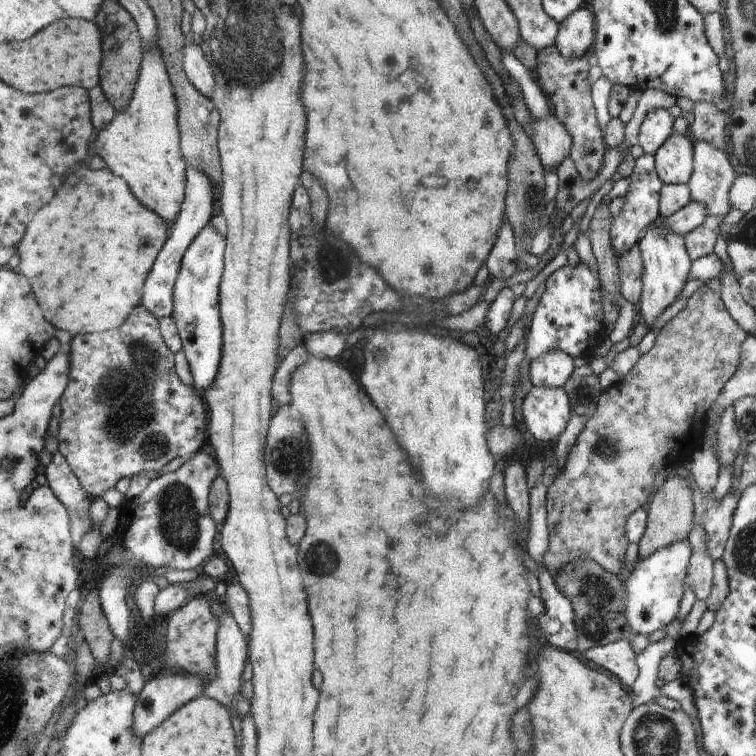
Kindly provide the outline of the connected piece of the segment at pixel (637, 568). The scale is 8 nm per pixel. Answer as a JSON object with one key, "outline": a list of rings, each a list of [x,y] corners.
{"outline":[[[684,541],[663,547],[640,559],[624,574],[626,623],[635,635],[648,636],[675,620],[685,592],[685,579],[692,552]]]}

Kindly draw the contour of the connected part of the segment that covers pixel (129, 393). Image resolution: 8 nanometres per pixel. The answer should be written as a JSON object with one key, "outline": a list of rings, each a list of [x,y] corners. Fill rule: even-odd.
{"outline":[[[138,304],[138,308],[134,308],[133,315],[130,316],[130,319],[122,327],[102,333],[74,336],[68,349],[72,357],[72,371],[69,388],[66,390],[65,396],[61,401],[63,410],[61,415],[59,450],[66,456],[74,473],[80,478],[81,484],[93,500],[103,498],[108,490],[116,488],[116,484],[122,478],[133,477],[142,473],[150,476],[161,473],[170,462],[173,462],[180,456],[190,457],[194,455],[194,452],[204,444],[204,440],[206,440],[206,412],[204,412],[204,402],[198,398],[196,389],[192,385],[184,384],[178,377],[176,372],[176,357],[172,350],[165,344],[164,334],[160,330],[160,320],[154,317],[152,313],[148,313],[146,308]]]}

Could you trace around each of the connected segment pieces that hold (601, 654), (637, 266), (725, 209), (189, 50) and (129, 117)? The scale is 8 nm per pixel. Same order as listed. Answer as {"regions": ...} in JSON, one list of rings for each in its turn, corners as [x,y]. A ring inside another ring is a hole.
{"regions":[[[[626,639],[608,645],[598,645],[586,650],[582,655],[586,656],[586,659],[590,660],[592,664],[614,674],[622,684],[631,690],[640,675],[636,656],[632,652],[630,642],[626,642]]],[[[637,245],[619,258],[618,265],[621,296],[634,306],[639,306],[642,292],[644,292],[644,262],[641,260]]],[[[707,141],[695,142],[694,173],[687,186],[690,188],[692,201],[700,202],[707,209],[707,216],[728,214],[732,210],[729,204],[729,191],[737,176],[728,155],[722,149]]],[[[188,44],[183,49],[182,63],[193,86],[203,96],[210,97],[215,88],[215,78],[209,62],[206,61],[200,46]]],[[[158,48],[147,51],[137,82],[133,103],[126,111],[118,112],[117,118],[106,129],[99,132],[95,142],[97,153],[113,172],[129,182],[134,197],[142,200],[145,208],[152,209],[171,224],[181,213],[184,197],[185,158],[180,154],[181,132],[176,122],[176,94],[169,80],[165,62]]]]}

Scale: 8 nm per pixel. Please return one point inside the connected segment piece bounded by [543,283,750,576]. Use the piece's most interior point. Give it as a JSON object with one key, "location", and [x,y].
{"location":[640,422]}

